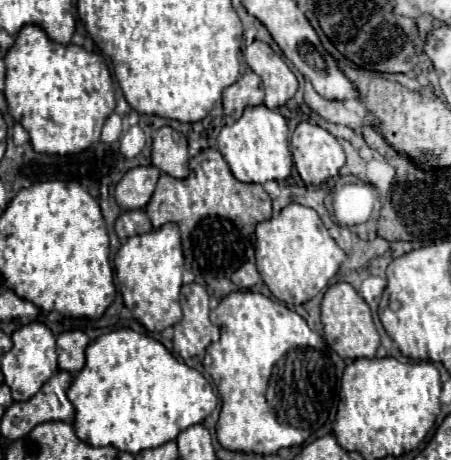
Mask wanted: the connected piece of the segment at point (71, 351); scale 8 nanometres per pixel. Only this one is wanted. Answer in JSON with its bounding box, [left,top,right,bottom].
[56,331,90,375]

